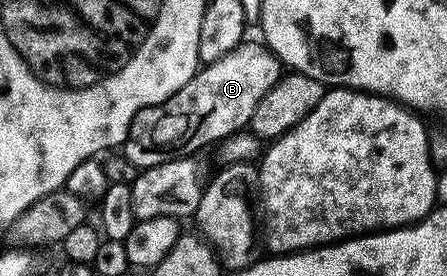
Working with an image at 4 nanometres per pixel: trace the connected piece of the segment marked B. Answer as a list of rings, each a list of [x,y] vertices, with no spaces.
[[[260,41],[242,42],[233,51],[226,53],[226,57],[201,66],[192,80],[182,85],[178,93],[174,93],[162,104],[159,112],[161,115],[157,119],[157,108],[147,107],[138,112],[128,130],[128,139],[122,145],[122,154],[137,169],[168,163],[171,159],[195,156],[195,151],[200,151],[211,143],[219,144],[231,135],[243,132],[251,124],[254,109],[258,109],[258,101],[262,101],[265,93],[279,82],[281,76],[282,60],[276,52]]]

